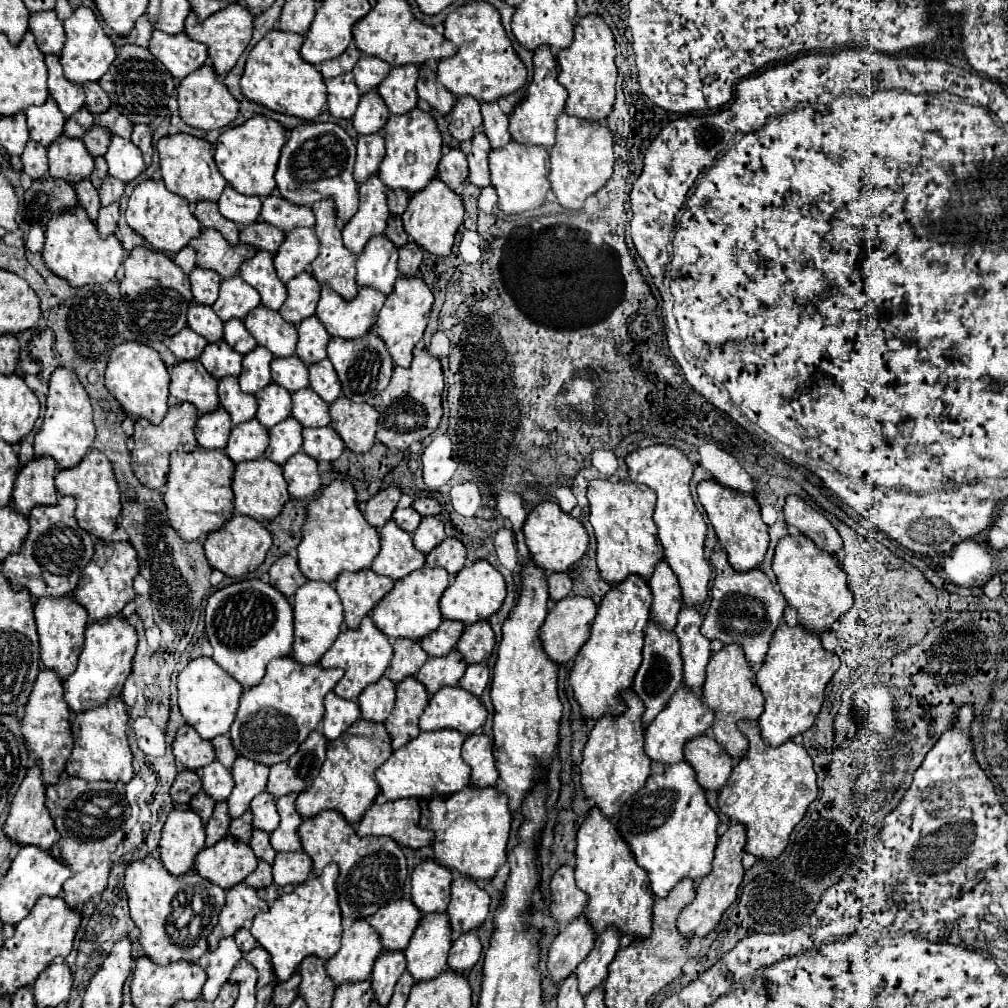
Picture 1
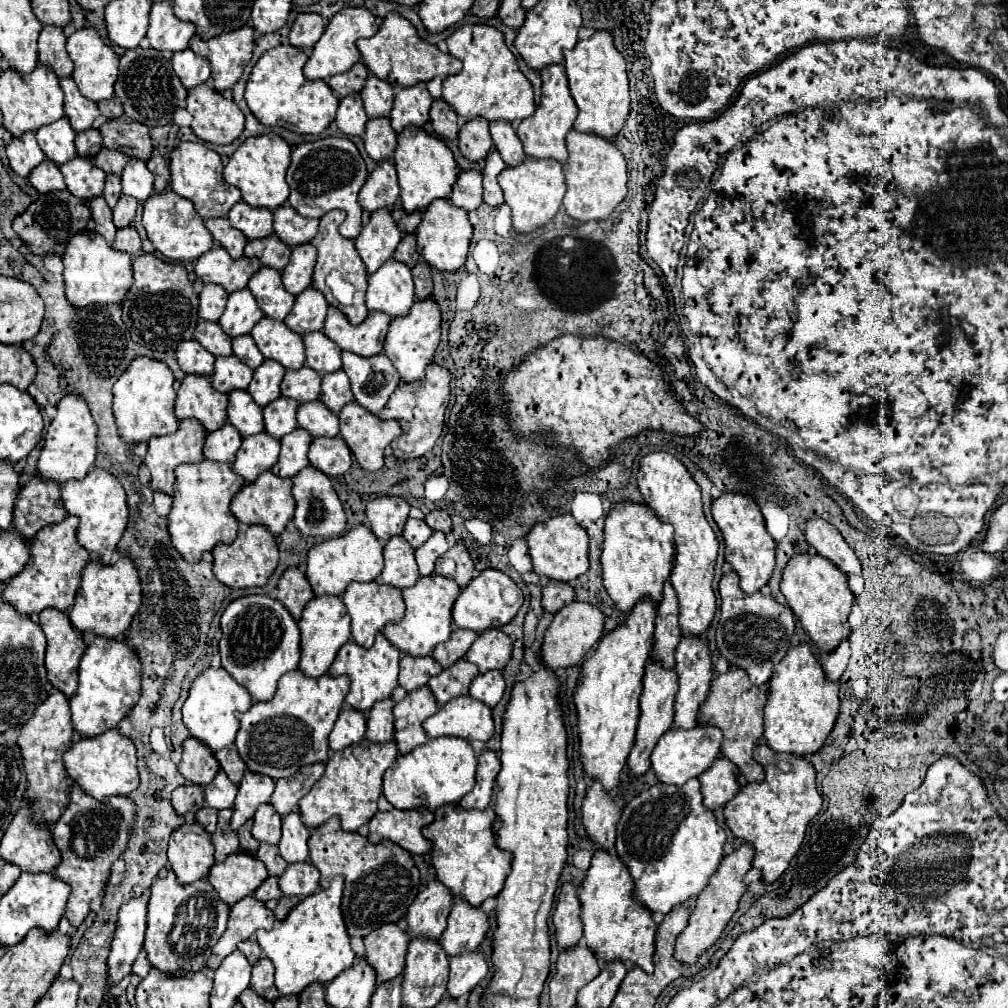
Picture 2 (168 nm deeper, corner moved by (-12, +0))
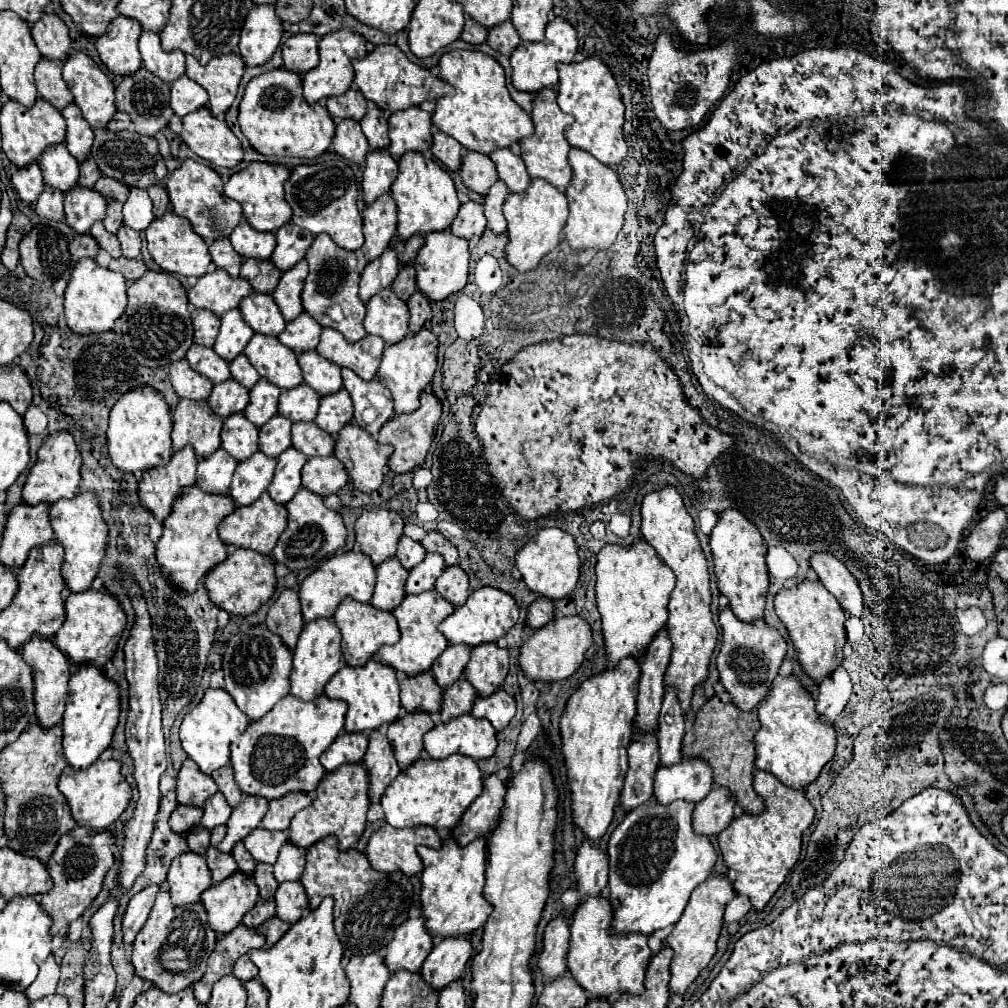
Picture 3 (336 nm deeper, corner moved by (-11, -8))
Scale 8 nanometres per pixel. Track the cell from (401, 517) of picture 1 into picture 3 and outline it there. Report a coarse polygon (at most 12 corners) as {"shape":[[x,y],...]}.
{"shape":[[403,535],[395,555],[405,569],[423,561],[427,551]]}

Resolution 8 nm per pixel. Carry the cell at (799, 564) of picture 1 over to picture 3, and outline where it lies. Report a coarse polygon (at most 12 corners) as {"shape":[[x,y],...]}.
{"shape":[[805,579],[775,595],[803,671],[817,683],[841,665],[845,613]]}

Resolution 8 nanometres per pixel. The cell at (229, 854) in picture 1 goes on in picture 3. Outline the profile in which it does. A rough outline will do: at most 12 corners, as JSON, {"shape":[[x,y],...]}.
{"shape":[[235,871],[203,891],[217,933],[235,929],[259,901],[259,887]]}

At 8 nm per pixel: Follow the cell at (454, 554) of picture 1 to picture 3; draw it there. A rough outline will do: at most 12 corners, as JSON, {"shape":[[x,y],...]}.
{"shape":[[459,565],[445,567],[435,589],[453,605],[469,597],[469,577]]}

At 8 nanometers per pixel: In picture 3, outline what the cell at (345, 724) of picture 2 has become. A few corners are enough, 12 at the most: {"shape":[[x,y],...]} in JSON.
{"shape":[[341,733],[323,753],[321,765],[335,771],[359,763],[365,733]]}

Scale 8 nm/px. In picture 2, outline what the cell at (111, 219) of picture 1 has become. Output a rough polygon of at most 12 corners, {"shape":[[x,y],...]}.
{"shape":[[132,227],[118,229],[112,249],[142,255],[142,241]]}

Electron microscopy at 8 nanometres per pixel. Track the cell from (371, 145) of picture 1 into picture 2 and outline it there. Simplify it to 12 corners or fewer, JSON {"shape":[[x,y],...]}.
{"shape":[[392,161],[376,165],[358,201],[368,213],[394,209],[398,179]]}

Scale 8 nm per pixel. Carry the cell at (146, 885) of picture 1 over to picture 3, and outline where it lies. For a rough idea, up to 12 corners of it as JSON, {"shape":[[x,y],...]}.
{"shape":[[157,893],[133,941],[139,977],[165,993],[199,981],[217,933],[201,901]]}

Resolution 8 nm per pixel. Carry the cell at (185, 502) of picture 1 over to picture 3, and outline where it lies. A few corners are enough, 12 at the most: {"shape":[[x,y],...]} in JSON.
{"shape":[[185,487],[157,543],[163,573],[195,591],[227,545],[229,495]]}

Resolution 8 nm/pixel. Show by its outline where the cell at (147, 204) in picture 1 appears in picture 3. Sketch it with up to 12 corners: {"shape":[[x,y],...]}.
{"shape":[[173,211],[145,229],[163,271],[201,277],[207,243]]}

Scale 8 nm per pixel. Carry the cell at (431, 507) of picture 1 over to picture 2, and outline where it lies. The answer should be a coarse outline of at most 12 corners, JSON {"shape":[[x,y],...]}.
{"shape":[[432,511],[424,521],[434,531],[450,533],[452,521],[446,511]]}

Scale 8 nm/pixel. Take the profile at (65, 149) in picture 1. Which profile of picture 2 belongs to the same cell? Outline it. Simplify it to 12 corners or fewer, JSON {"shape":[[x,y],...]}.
{"shape":[[92,159],[60,165],[66,189],[84,203],[102,195],[106,173]]}

